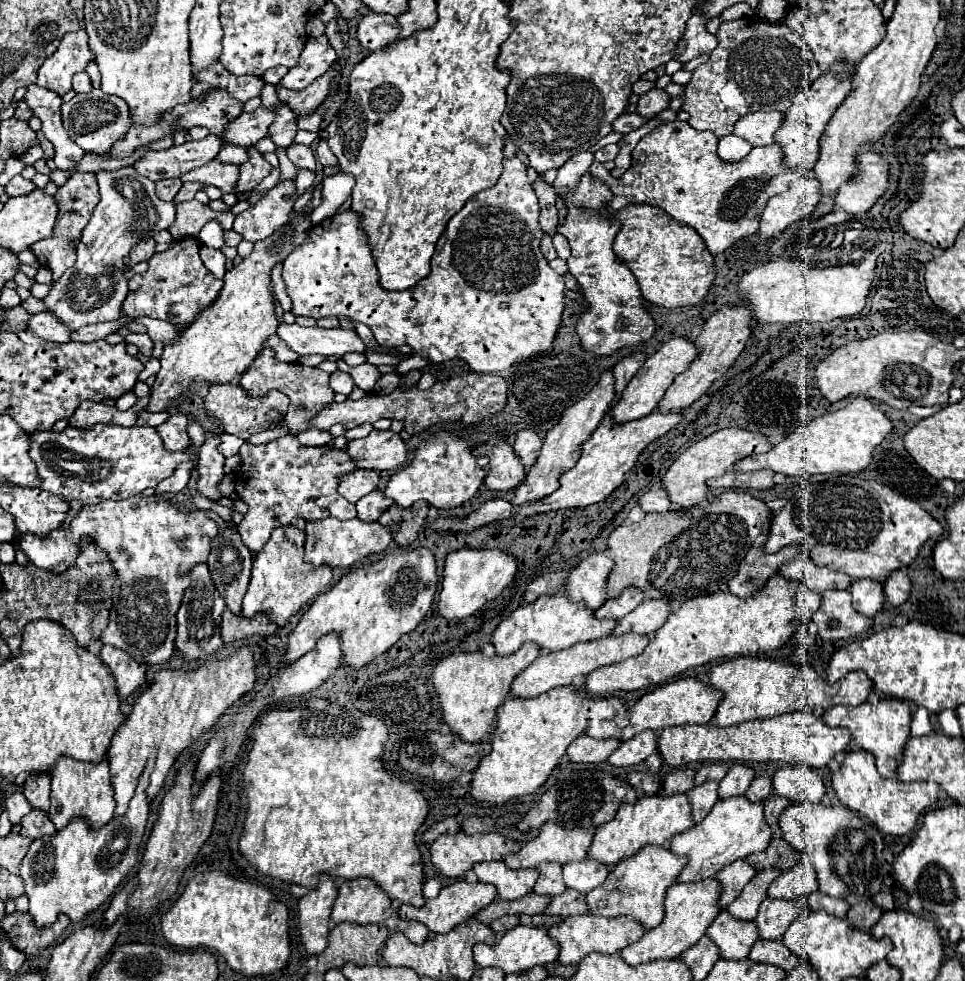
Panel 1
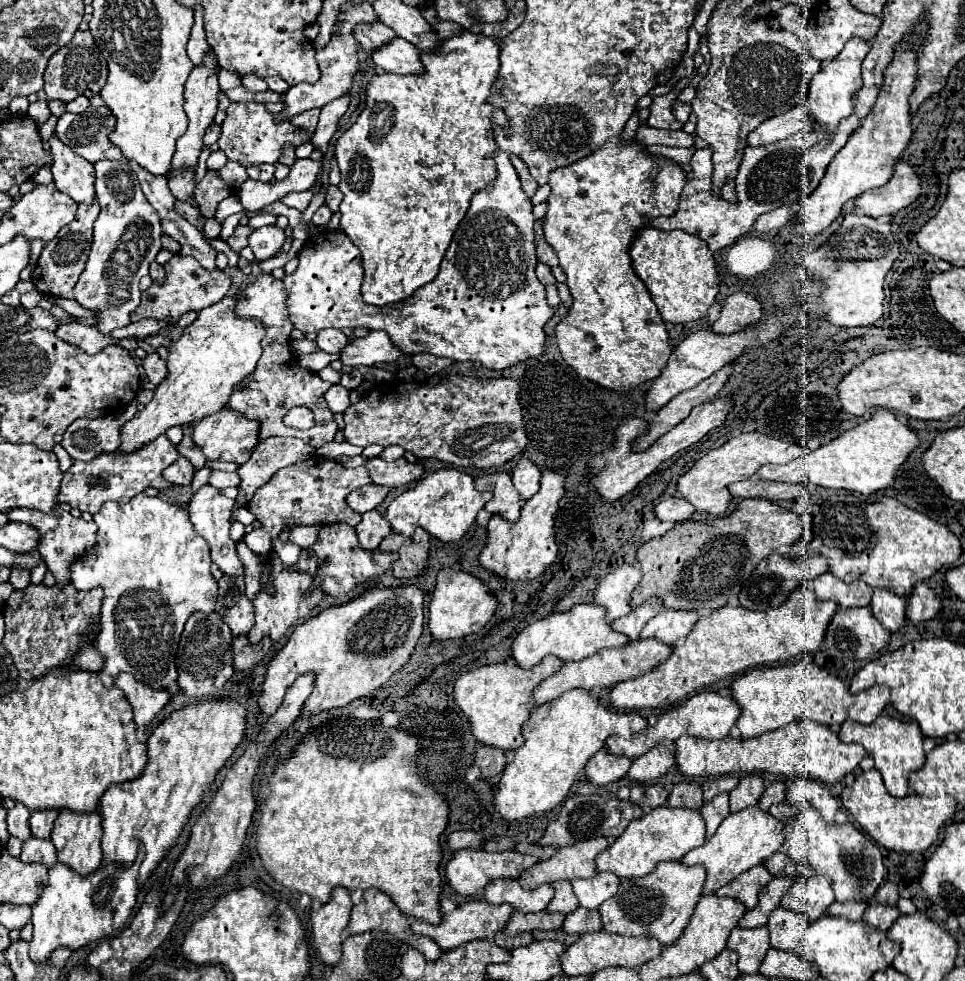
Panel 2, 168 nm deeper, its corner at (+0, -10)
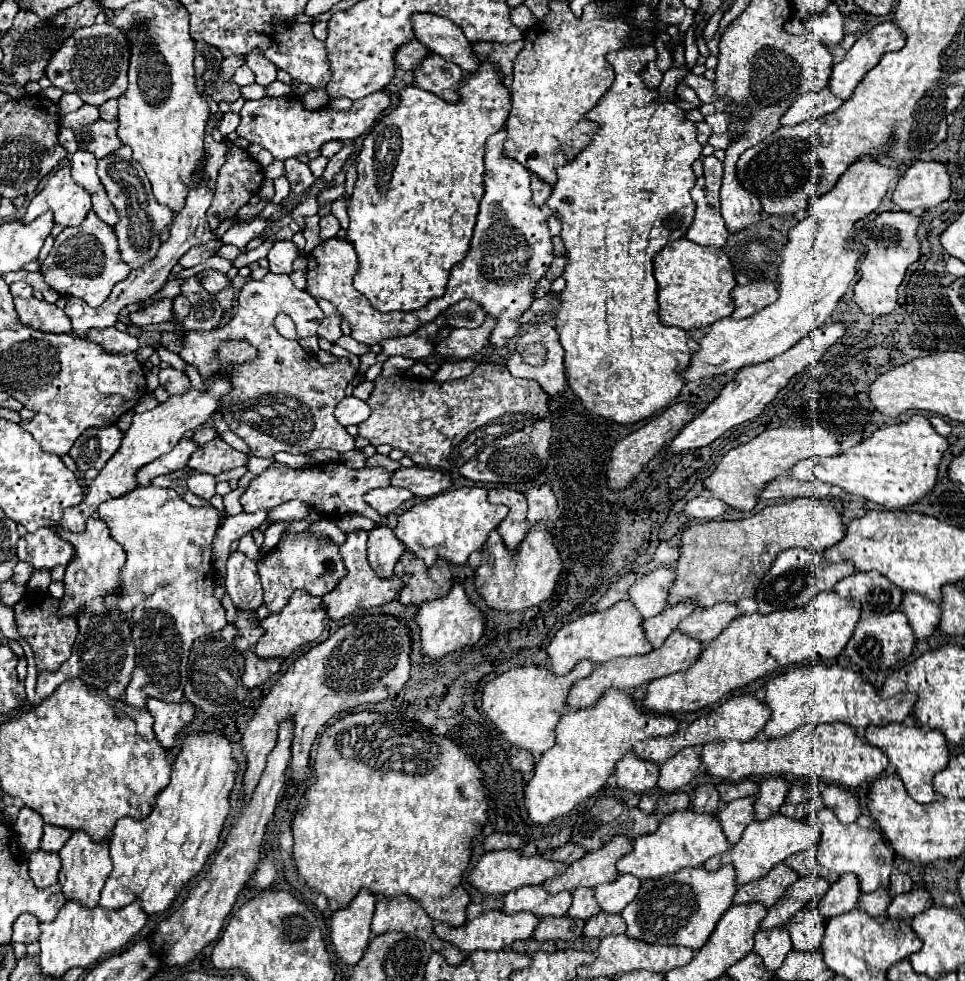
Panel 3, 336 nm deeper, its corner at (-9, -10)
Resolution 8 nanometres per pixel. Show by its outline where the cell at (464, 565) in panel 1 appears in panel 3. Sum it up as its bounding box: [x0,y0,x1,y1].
[414,583,484,661]

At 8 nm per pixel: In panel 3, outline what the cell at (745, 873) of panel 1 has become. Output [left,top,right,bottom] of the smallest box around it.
[736,863,800,909]

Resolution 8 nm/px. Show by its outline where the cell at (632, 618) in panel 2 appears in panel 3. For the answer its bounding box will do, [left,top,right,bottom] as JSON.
[644,601,698,649]

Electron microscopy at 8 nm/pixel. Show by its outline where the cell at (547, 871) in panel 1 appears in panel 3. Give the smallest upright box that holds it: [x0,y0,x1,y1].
[568,887,602,921]

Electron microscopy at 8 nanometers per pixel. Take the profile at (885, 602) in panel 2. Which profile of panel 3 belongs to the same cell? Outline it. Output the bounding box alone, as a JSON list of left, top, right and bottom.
[902,593,940,639]

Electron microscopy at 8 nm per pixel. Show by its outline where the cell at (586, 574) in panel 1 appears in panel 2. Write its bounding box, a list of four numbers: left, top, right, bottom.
[593,565,641,623]

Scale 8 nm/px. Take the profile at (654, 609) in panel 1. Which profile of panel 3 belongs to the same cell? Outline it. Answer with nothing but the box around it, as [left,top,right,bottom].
[678,603,742,645]

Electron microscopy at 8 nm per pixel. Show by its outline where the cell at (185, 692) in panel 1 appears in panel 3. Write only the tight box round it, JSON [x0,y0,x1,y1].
[98,733,236,915]

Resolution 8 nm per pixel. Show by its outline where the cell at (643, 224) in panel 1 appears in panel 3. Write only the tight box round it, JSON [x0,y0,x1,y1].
[654,239,736,331]

